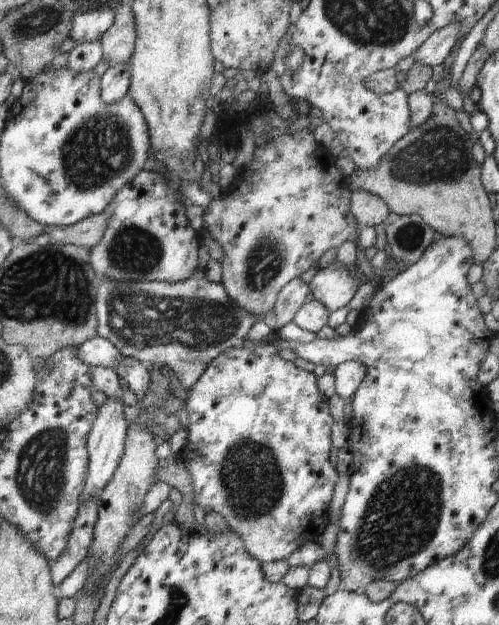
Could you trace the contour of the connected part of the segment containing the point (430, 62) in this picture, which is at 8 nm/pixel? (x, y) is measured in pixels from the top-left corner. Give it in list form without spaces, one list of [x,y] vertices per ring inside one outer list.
[[[454,23],[432,33],[424,44],[412,54],[414,61],[429,67],[442,64],[453,51],[459,34],[459,24]]]

